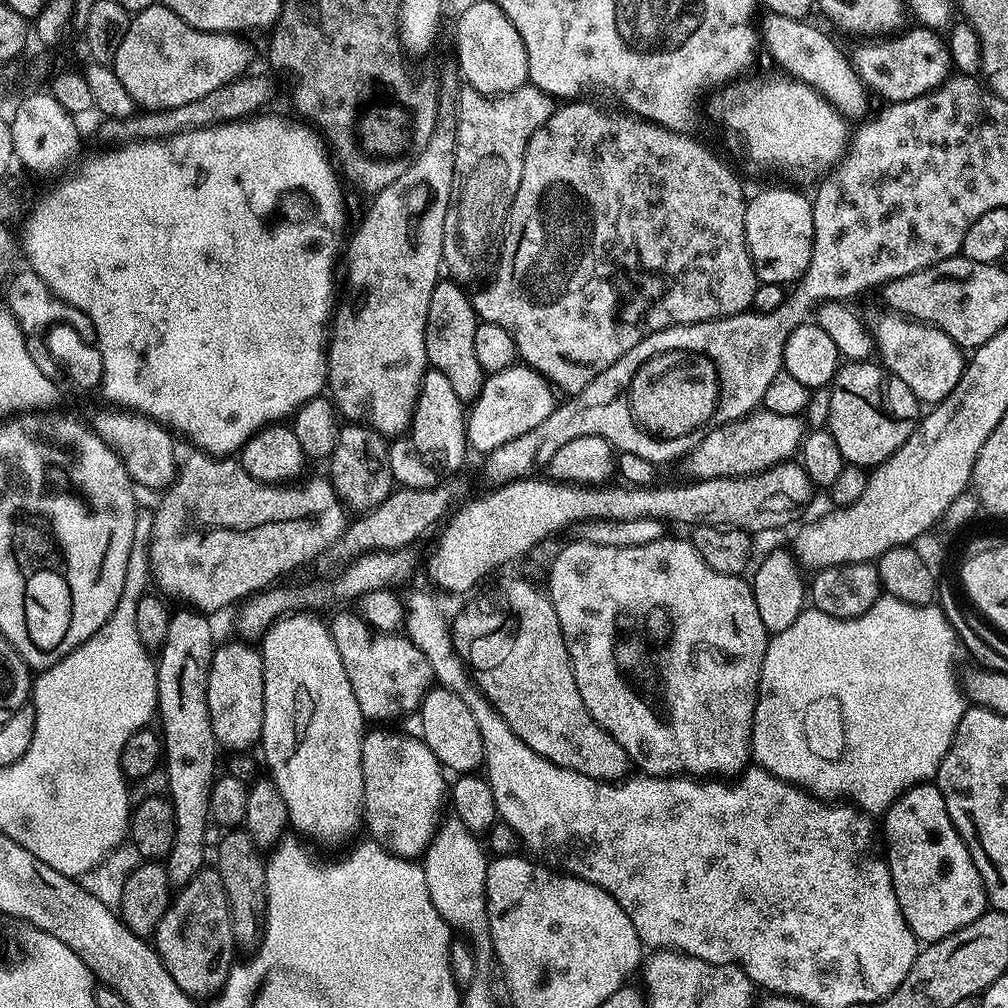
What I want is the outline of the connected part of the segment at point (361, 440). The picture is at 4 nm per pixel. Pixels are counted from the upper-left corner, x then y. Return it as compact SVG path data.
M348 422L343 425L338 434L338 442L334 446L327 465L327 475L330 477L336 492L356 514L369 512L374 506L383 502L394 491L394 481L390 470L389 441L367 424Z

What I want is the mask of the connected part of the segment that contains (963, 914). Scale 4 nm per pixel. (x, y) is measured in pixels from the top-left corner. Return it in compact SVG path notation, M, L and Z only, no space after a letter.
M925 782L908 788L885 812L882 838L886 840L884 854L891 872L891 882L899 908L917 941L929 944L948 937L962 926L976 921L988 908L988 894L981 872L974 865L964 839L958 834L953 820L946 810L945 799L935 783Z

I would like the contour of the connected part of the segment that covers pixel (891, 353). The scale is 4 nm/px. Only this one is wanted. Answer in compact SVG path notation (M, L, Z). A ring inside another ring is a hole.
M888 314L885 320L874 325L874 335L878 354L884 358L883 367L902 378L916 399L925 405L935 406L946 399L966 367L966 356L960 345L955 344L942 330L923 322Z

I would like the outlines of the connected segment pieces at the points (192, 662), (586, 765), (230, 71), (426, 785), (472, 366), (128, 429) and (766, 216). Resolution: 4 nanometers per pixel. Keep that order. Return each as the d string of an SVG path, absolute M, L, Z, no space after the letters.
M186 610L190 612L172 612L170 630L166 630L166 638L158 649L158 663L156 664L156 707L158 709L159 731L162 733L164 746L163 763L168 764L168 792L167 799L172 801L174 810L174 846L166 857L168 878L173 885L183 886L191 882L194 874L205 867L204 843L208 840L210 829L210 790L212 781L218 775L216 769L216 752L218 745L216 735L210 726L210 710L208 709L208 675L210 662L214 651L212 644L212 624L207 615L199 610Z
M516 576L491 584L484 586L489 588L481 587L450 624L452 646L464 661L479 693L491 705L492 711L504 720L513 736L522 738L522 742L526 742L534 754L595 780L616 782L627 777L630 761L626 750L614 742L605 728L598 726L590 710L586 710L586 702L582 702L582 694L574 678L572 659L558 626L558 614L554 614L547 591L540 589L539 592L530 581L519 580Z
M153 2L150 7L135 13L130 22L130 30L126 30L126 38L122 38L122 46L118 46L118 54L112 59L110 67L118 74L118 82L126 86L126 94L136 101L144 110L159 110L186 106L186 102L195 102L198 98L206 98L210 90L218 90L223 84L239 80L249 71L252 64L251 48L237 35L222 32L203 32L190 26L174 10L170 10L162 2Z
M372 731L365 735L362 742L362 824L368 827L367 835L388 852L420 858L438 827L440 803L446 800L446 772L423 739L413 736Z
M452 278L441 279L434 286L434 294L430 294L430 310L426 314L426 354L429 365L435 371L446 374L450 378L450 386L454 386L454 394L465 402L475 400L482 390L486 373L478 362L478 354L474 354L474 330L478 317L472 305L471 295L459 288Z
M106 404L101 412L93 414L90 426L123 457L133 485L141 489L144 487L164 490L176 479L178 475L176 444L172 441L173 433L165 425L131 409Z
M795 187L768 188L751 197L746 206L746 242L757 281L791 285L804 275L812 261L814 214L812 201Z

